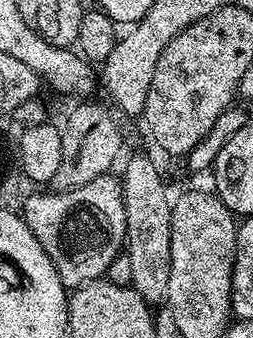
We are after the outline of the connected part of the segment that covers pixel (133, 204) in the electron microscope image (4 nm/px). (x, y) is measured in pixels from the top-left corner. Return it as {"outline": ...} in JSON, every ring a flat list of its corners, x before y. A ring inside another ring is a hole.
{"outline":[[134,154,120,174,123,207,126,210,126,252,130,256,132,286,149,302,167,297,170,276,170,216,172,200,155,162,144,154]]}

